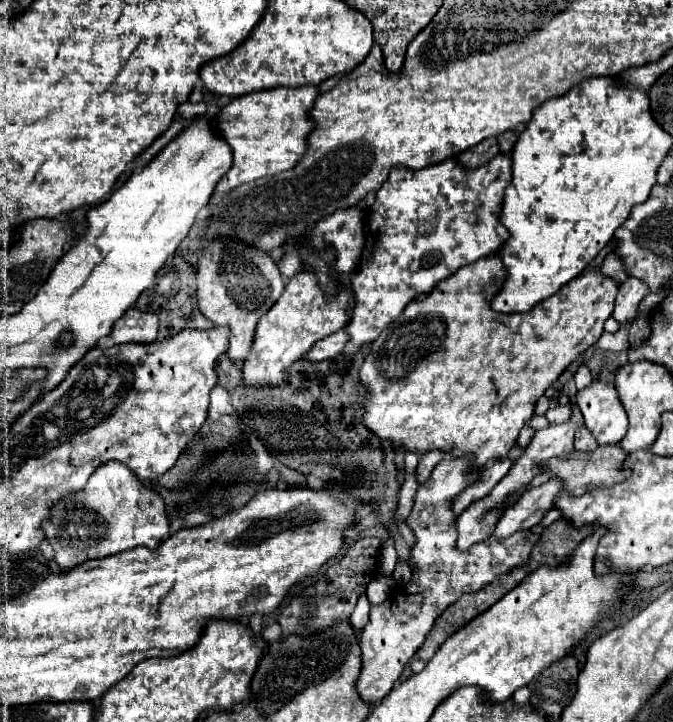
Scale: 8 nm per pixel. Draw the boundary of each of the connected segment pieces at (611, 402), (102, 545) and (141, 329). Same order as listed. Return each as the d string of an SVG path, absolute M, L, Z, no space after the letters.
M599 378L575 396L587 430L595 436L599 446L617 444L627 432L627 414L613 384L605 384Z
M105 462L95 470L95 474L91 474L83 490L55 502L51 516L47 518L47 522L43 522L43 532L55 550L55 562L63 572L67 572L87 560L105 558L109 554L117 554L135 546L157 548L169 536L169 518L165 514L163 498L155 490L151 490L121 462Z
M129 308L123 318L119 318L113 326L111 338L115 344L139 342L149 344L155 342L159 328L159 318L151 312L141 312L139 308Z

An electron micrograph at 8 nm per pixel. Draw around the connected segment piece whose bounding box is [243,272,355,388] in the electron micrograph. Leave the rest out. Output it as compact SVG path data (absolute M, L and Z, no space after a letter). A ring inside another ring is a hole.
M311 272L295 274L287 284L281 298L273 308L259 320L253 348L243 362L243 376L247 388L275 388L283 382L283 370L295 364L303 354L321 338L345 328L355 308L355 292L351 282L345 282L341 276L335 278L333 296L325 294L319 286L319 280Z

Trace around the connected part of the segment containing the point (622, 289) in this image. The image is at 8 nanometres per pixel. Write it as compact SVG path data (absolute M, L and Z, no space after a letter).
M627 278L621 286L619 286L619 294L615 300L615 310L613 310L613 318L619 324L627 324L637 316L637 308L639 302L647 296L647 284L639 282L635 278Z

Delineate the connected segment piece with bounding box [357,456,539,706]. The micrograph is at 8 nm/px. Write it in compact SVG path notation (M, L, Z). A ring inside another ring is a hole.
M443 458L431 472L431 478L417 488L413 510L407 524L417 536L411 550L413 578L409 584L393 586L387 602L371 608L371 618L361 632L361 674L357 678L357 692L369 706L375 706L399 680L405 664L417 654L435 618L451 606L465 592L477 592L497 576L509 572L515 566L523 566L531 548L537 544L537 536L531 532L517 532L505 540L489 538L471 546L467 552L457 552L457 516L451 510L451 498L475 482L477 474L467 474L467 460Z

